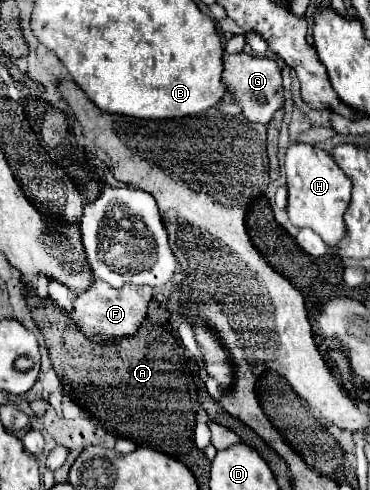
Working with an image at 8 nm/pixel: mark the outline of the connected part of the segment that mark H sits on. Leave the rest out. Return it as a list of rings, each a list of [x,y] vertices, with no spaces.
[[[293,144],[287,150],[285,156],[285,172],[287,172],[287,188],[289,188],[289,218],[297,228],[311,228],[313,232],[317,232],[323,242],[327,244],[327,248],[331,248],[333,254],[339,254],[339,244],[345,238],[345,222],[343,222],[343,214],[345,208],[349,206],[351,200],[351,180],[341,172],[341,168],[335,164],[335,160],[331,158],[331,154],[319,146],[313,144]]]

